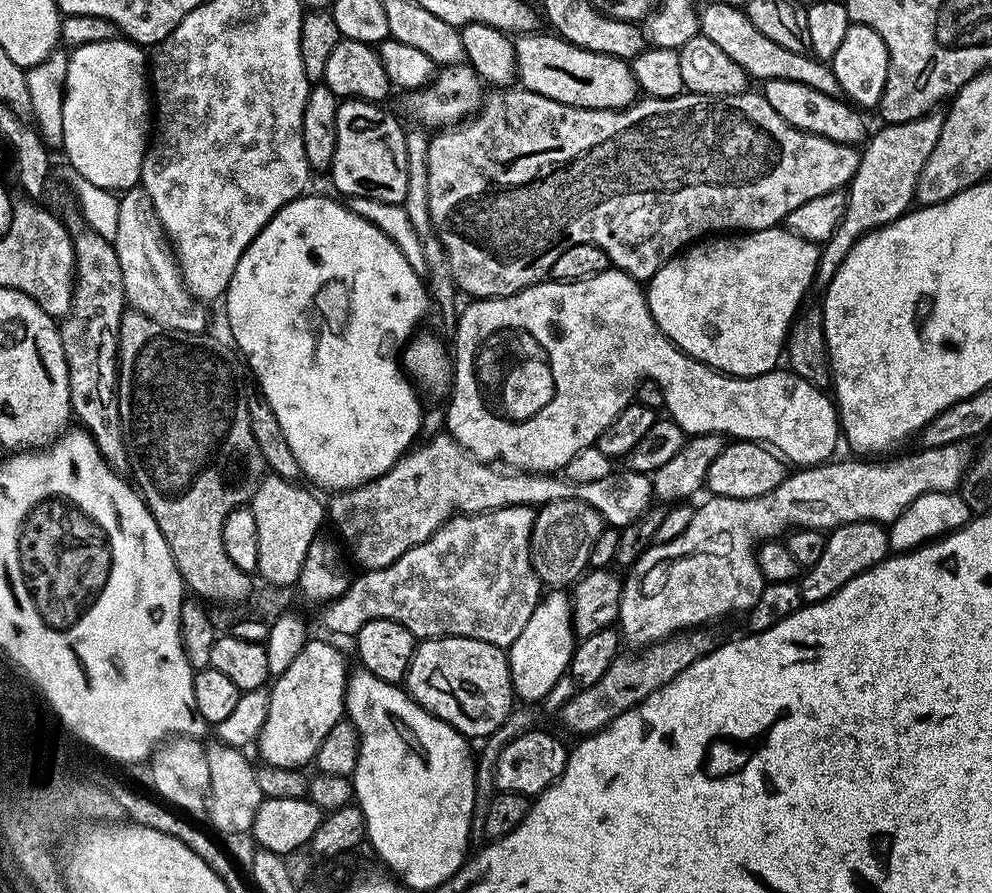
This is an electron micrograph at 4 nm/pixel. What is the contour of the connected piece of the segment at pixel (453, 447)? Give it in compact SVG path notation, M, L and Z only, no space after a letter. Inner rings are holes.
M441 434L438 436L433 436L430 439L427 439L424 443L426 443L422 448L419 446L413 447L411 450L404 453L403 456L397 460L395 466L391 468L386 474L382 474L377 478L377 480L368 480L365 484L360 484L356 488L345 488L343 490L337 491L335 493L336 496L332 501L327 501L326 504L326 512L330 517L330 520L333 520L336 523L336 528L340 531L339 539L343 541L346 545L348 543L348 548L352 551L352 556L357 560L358 563L361 564L361 569L371 570L374 568L385 568L386 566L390 566L394 563L398 558L402 558L402 554L406 554L406 550L410 550L414 546L418 546L422 542L426 542L431 536L434 535L448 520L451 520L452 517L458 516L461 514L471 514L473 512L489 512L490 510L494 510L495 508L509 508L514 504L527 504L529 506L543 506L548 504L552 500L571 500L573 496L575 499L584 500L587 502L589 508L593 508L596 513L599 514L600 517L604 519L605 525L611 526L613 524L616 530L626 527L628 524L631 524L632 521L637 520L640 515L644 513L644 509L649 507L650 500L647 500L644 496L651 497L653 495L652 491L652 481L649 479L647 475L638 472L631 472L629 470L613 470L608 477L601 478L597 481L590 482L589 484L578 484L573 485L568 482L568 480L564 478L559 478L559 480L555 480L557 477L552 474L533 474L531 472L525 472L523 470L516 471L508 471L508 472L499 472L499 467L493 466L491 463L477 460L475 456L471 456L469 452L467 452L462 445L456 443L456 439L453 436L449 436L447 434Z

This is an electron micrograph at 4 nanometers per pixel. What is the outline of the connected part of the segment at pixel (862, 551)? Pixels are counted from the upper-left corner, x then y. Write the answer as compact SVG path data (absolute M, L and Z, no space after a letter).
M874 520L840 524L831 529L827 533L828 541L826 550L822 550L822 558L818 558L818 562L814 562L814 566L799 577L801 601L805 605L820 604L838 590L842 590L846 582L858 578L858 574L887 560L890 555L888 533L889 529L885 525L878 524Z

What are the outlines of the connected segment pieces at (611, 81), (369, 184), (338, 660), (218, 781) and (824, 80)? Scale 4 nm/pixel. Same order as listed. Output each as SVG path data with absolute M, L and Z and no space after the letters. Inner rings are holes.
M520 34L514 40L518 80L529 92L579 108L619 110L636 103L638 87L627 59L579 48L555 34L540 35Z
M344 98L336 105L336 145L330 175L344 198L374 198L403 204L407 194L407 140L404 128L376 102Z
M309 639L289 668L275 677L269 694L269 713L258 739L265 765L299 769L308 760L315 761L316 751L330 730L345 715L344 656L324 640Z
M218 740L212 742L205 747L211 780L205 800L206 820L209 820L216 831L226 836L242 833L245 835L251 831L254 815L257 814L258 806L264 799L257 771L255 768L253 770L241 749L228 746Z
M708 4L699 9L700 33L699 35L710 38L714 46L718 46L749 77L765 80L789 80L790 82L802 82L814 90L818 90L827 96L839 97L841 95L840 84L834 78L831 67L825 61L816 59L811 54L786 50L786 46L778 46L778 42L770 42L762 30L758 30L750 22L747 11L743 7L735 8L732 4Z

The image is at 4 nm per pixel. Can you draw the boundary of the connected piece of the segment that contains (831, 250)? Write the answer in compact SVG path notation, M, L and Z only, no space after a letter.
M929 114L910 122L884 124L873 134L872 141L870 136L863 145L860 165L846 196L844 221L823 245L820 254L818 276L821 281L828 282L832 279L850 250L865 234L886 224L893 224L913 207L916 183L920 180L930 154L938 146L938 134L942 134L943 121L943 115Z

